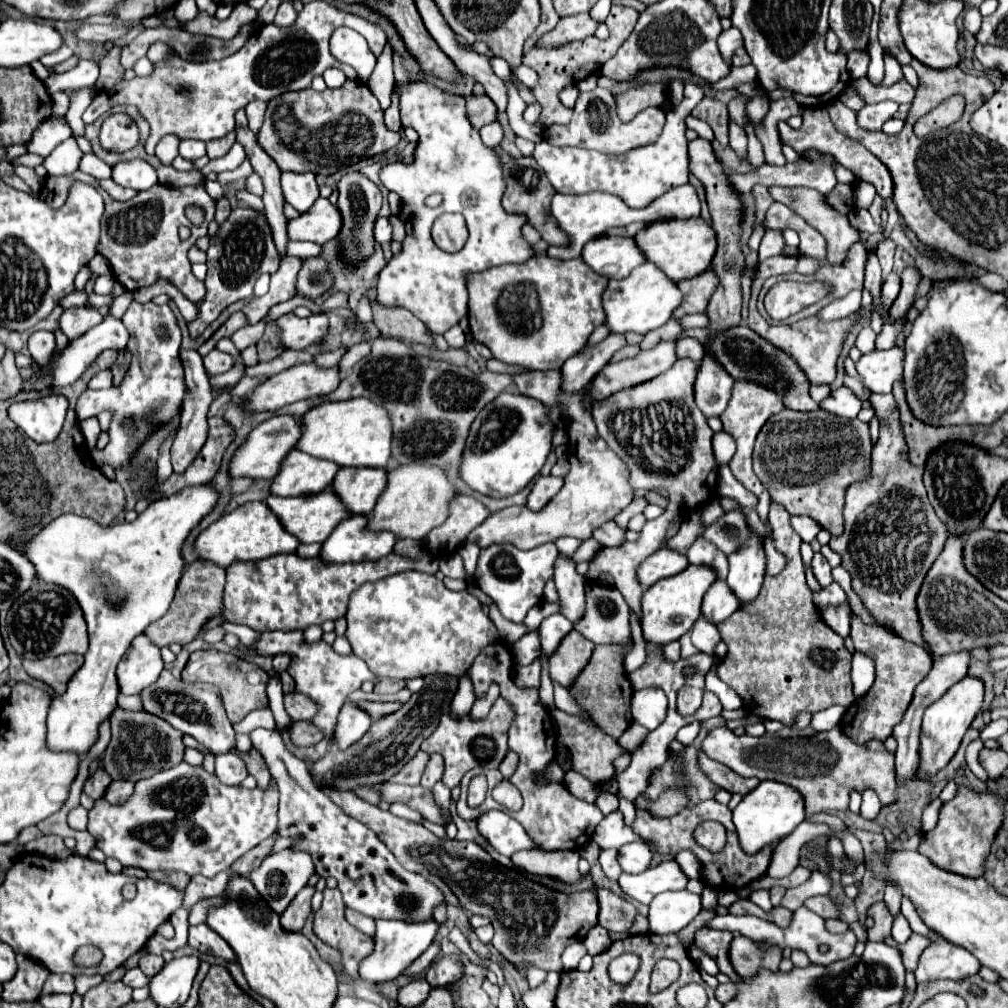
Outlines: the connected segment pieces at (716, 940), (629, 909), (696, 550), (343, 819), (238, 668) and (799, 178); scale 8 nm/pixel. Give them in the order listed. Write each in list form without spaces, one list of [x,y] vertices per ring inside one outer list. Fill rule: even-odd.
[[[701,928],[695,934],[695,944],[705,950],[711,958],[717,960],[719,970],[723,974],[727,974],[731,978],[731,982],[741,982],[741,976],[737,976],[737,972],[733,970],[731,962],[729,962],[729,944],[733,940],[731,932],[721,932],[721,930],[713,930],[713,928]]]
[[[597,890],[597,896],[601,906],[599,924],[609,932],[629,932],[637,916],[635,904],[631,904],[629,900],[623,900],[621,896],[609,890]]]
[[[699,536],[687,550],[687,558],[691,564],[707,564],[717,570],[717,578],[725,578],[727,574],[727,556],[713,546],[707,538]]]
[[[257,728],[251,734],[253,746],[261,750],[269,772],[279,788],[279,824],[277,834],[295,838],[291,850],[305,850],[315,864],[315,872],[323,878],[333,876],[349,908],[385,920],[423,922],[433,918],[433,908],[443,900],[441,890],[421,874],[405,870],[389,848],[361,822],[349,818],[333,800],[315,786],[307,764],[291,754],[279,732]]]
[[[199,650],[193,652],[181,678],[185,682],[209,682],[219,686],[221,690],[221,698],[223,698],[223,706],[227,710],[227,718],[231,720],[231,724],[241,722],[249,712],[257,710],[257,708],[267,708],[269,706],[269,698],[267,698],[267,672],[263,672],[259,666],[245,662],[233,654],[225,654],[219,650]]]
[[[821,154],[817,162],[811,162],[805,156],[799,156],[797,162],[787,162],[785,166],[769,166],[763,164],[759,170],[749,174],[735,174],[729,176],[733,186],[741,194],[749,194],[753,184],[765,184],[765,186],[805,186],[819,190],[821,194],[827,194],[835,188],[835,158],[831,154]]]

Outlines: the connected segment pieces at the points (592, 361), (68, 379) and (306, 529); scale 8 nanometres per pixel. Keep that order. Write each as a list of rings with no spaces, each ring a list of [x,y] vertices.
[[[609,334],[603,342],[595,346],[585,346],[579,354],[569,358],[563,364],[563,390],[575,392],[581,390],[591,382],[591,378],[611,360],[611,356],[627,346],[627,344],[639,344],[641,340],[635,338],[635,334]]]
[[[109,312],[103,322],[91,328],[85,336],[69,342],[69,346],[51,358],[53,366],[53,386],[73,384],[85,368],[107,348],[125,350],[129,342],[129,332],[125,330],[119,318],[113,318]]]
[[[329,488],[319,494],[309,494],[309,496],[289,496],[289,498],[269,496],[267,504],[277,514],[277,518],[283,522],[283,526],[293,536],[299,538],[301,544],[325,542],[325,538],[329,538],[333,528],[349,516],[349,514],[345,514],[345,506],[341,506],[341,502],[337,502],[337,498],[333,498],[333,494],[329,494]]]

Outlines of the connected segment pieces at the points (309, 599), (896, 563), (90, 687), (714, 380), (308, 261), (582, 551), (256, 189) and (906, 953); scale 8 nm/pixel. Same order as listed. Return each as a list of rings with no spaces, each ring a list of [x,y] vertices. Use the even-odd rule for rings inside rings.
[[[391,552],[379,560],[327,564],[317,558],[301,558],[297,554],[277,554],[257,562],[235,562],[227,568],[227,584],[223,596],[223,618],[235,624],[247,624],[257,632],[265,630],[305,630],[311,624],[337,620],[347,612],[349,594],[365,582],[377,582],[405,570],[435,574],[439,570],[437,558],[431,554],[421,558],[407,558]]]
[[[871,394],[871,406],[875,408],[875,414],[881,420],[879,440],[873,448],[873,472],[865,482],[857,482],[849,486],[847,498],[845,498],[845,510],[843,510],[845,532],[841,536],[831,538],[829,546],[831,550],[843,556],[841,566],[851,574],[851,586],[861,598],[861,602],[865,604],[865,608],[871,612],[871,616],[879,620],[881,624],[889,626],[897,636],[907,638],[927,648],[927,644],[921,638],[915,598],[927,570],[933,566],[933,562],[941,554],[949,532],[945,530],[945,522],[937,520],[937,514],[931,502],[927,500],[927,492],[921,480],[923,470],[913,466],[907,458],[907,444],[905,444],[901,420],[899,420],[899,408],[893,394]]]
[[[213,482],[197,484],[183,488],[181,492],[161,498],[149,508],[137,516],[135,522],[121,522],[113,526],[99,526],[91,518],[75,516],[75,514],[63,514],[55,518],[49,526],[45,526],[35,538],[31,538],[31,544],[21,544],[23,554],[33,562],[37,574],[51,584],[63,586],[77,598],[85,622],[89,628],[89,650],[85,654],[85,664],[75,672],[71,682],[67,684],[67,692],[53,698],[53,704],[49,708],[47,718],[47,746],[55,752],[67,752],[73,750],[77,754],[87,754],[89,748],[97,742],[97,728],[99,724],[111,716],[111,712],[117,706],[119,696],[119,684],[115,678],[115,668],[127,648],[131,646],[131,640],[145,632],[145,626],[161,618],[175,596],[177,582],[183,574],[185,560],[183,560],[183,544],[189,536],[189,532],[207,516],[213,512],[213,508],[219,502],[219,492],[215,490]]]
[[[705,354],[695,382],[695,402],[699,410],[711,418],[721,416],[729,404],[729,394],[733,390],[733,378],[721,370],[721,366]]]
[[[321,256],[303,258],[301,272],[297,274],[297,294],[315,300],[333,288],[333,278],[329,276],[329,264]]]
[[[589,538],[589,540],[585,540],[579,548],[577,548],[577,552],[571,556],[573,558],[573,562],[583,562],[583,560],[589,560],[589,558],[593,558],[597,552],[601,550],[601,544],[599,542],[595,542],[593,538]]]
[[[252,173],[246,180],[246,190],[255,196],[261,196],[264,193],[264,186],[262,179],[256,174]]]
[[[911,934],[911,938],[899,948],[901,950],[901,956],[903,956],[903,964],[909,972],[915,972],[917,968],[917,960],[919,960],[919,954],[931,944],[931,940],[927,936],[919,936],[919,934]]]

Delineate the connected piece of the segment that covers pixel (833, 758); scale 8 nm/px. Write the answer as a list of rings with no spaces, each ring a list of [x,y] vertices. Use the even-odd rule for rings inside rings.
[[[713,728],[701,742],[701,748],[709,758],[725,764],[739,776],[777,780],[801,790],[807,816],[827,810],[847,810],[851,792],[863,794],[865,790],[873,790],[883,806],[897,800],[895,754],[881,740],[853,744],[839,728],[815,732],[807,738],[779,738],[771,734],[753,738],[747,734],[735,736],[727,728]]]

